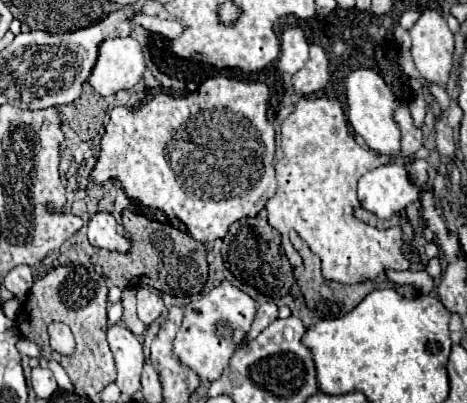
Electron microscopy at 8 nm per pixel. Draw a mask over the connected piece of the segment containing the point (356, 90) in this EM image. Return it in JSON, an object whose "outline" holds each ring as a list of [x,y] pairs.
{"outline":[[[358,68],[346,74],[344,86],[348,100],[348,122],[354,132],[360,134],[372,150],[380,154],[396,154],[400,150],[400,132],[392,120],[392,112],[398,108],[398,102],[386,82],[374,70]]]}

